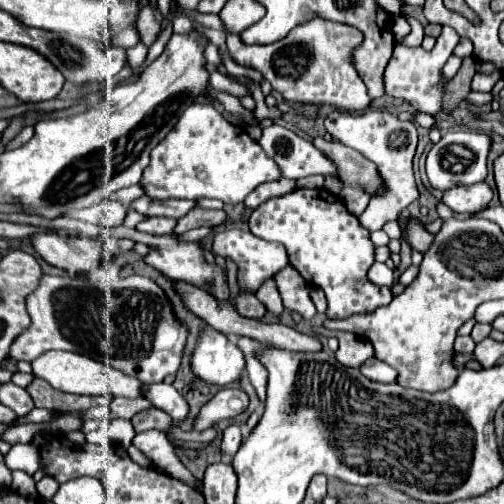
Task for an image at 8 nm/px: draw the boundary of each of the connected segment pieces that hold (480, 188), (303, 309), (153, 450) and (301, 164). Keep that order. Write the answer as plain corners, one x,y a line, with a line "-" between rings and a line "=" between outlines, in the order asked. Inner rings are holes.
485,182
471,186
455,186
443,194
443,202
453,212
479,212
489,206
493,198
491,188
=
285,266
281,272
275,274
275,282
277,282
277,288
281,292
281,298
283,298
283,306
285,310
289,312
297,312
301,314
305,320
311,320
315,316
315,306
309,298
309,286
307,282
295,272
295,268
291,266
=
159,430
141,432
133,438
133,446
139,448
143,454
147,454
153,460
153,464
157,464
163,472
167,472
183,482
189,482
190,486
202,488
202,480
195,480
193,474
181,464
181,460
175,454
173,444
169,442
169,438
163,432
159,432
=
273,124
265,128
259,144
267,152
267,156
279,164
285,178
299,180
313,174
337,174
337,166
327,156
323,156
321,150
283,126

